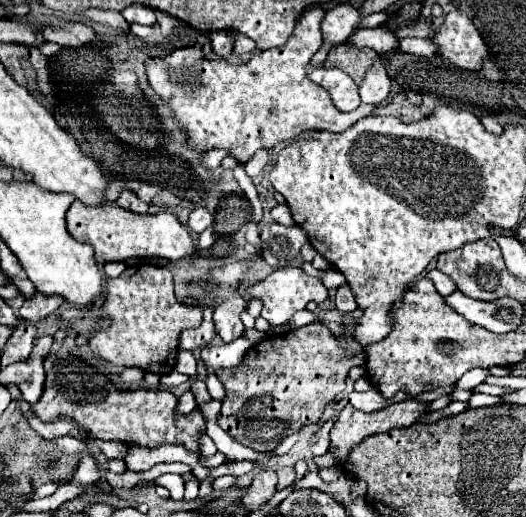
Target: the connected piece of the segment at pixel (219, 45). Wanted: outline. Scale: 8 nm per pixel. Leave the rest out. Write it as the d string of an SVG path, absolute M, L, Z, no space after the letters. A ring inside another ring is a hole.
M214 31L212 33L212 51L220 59L224 59L224 57L228 57L232 53L232 41L226 37L224 31Z

